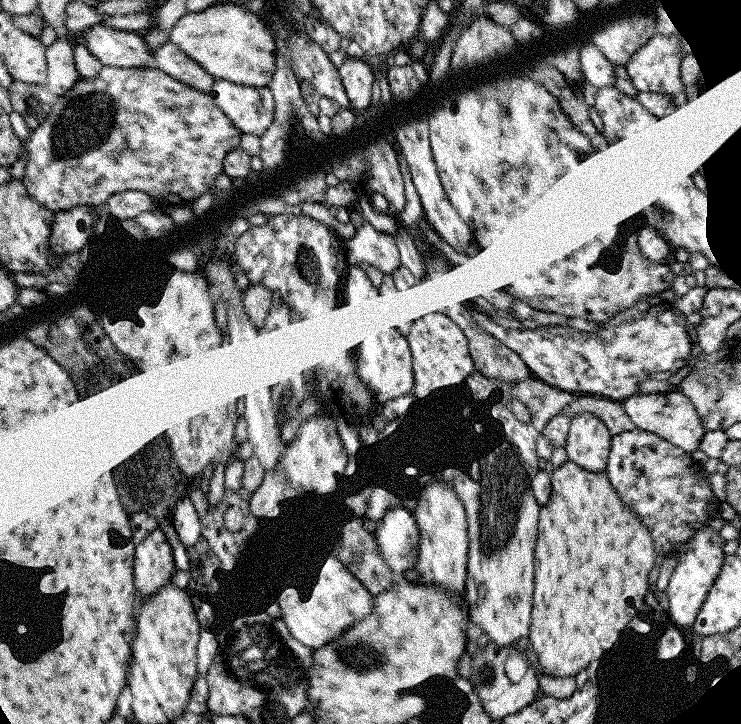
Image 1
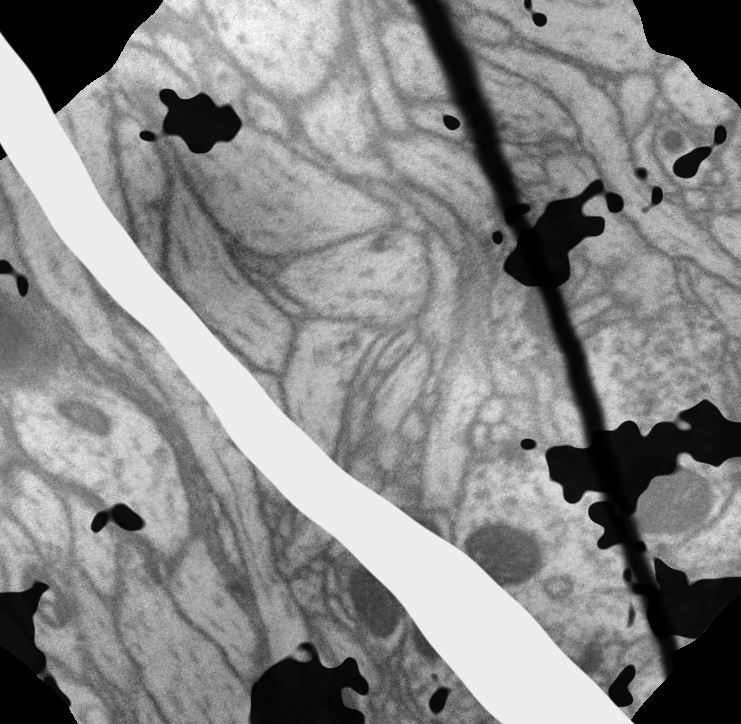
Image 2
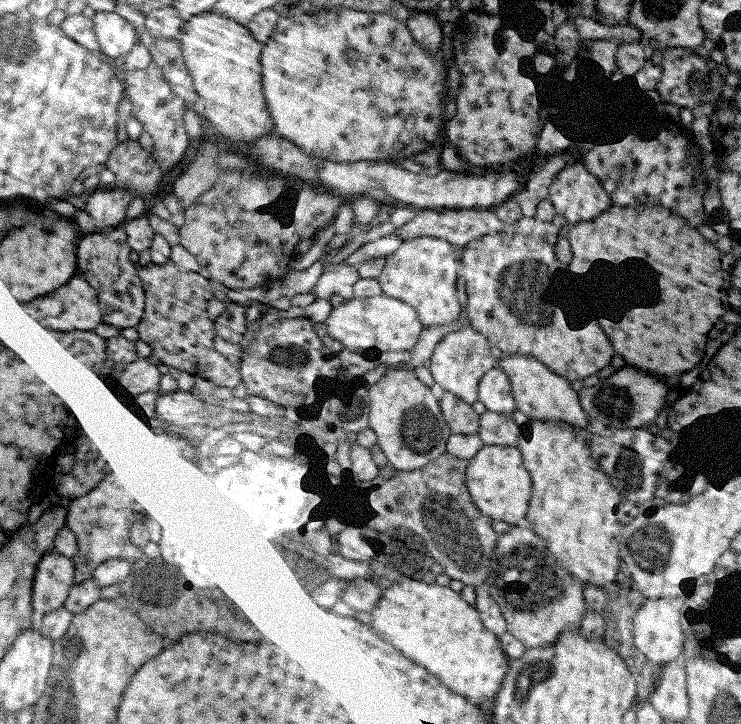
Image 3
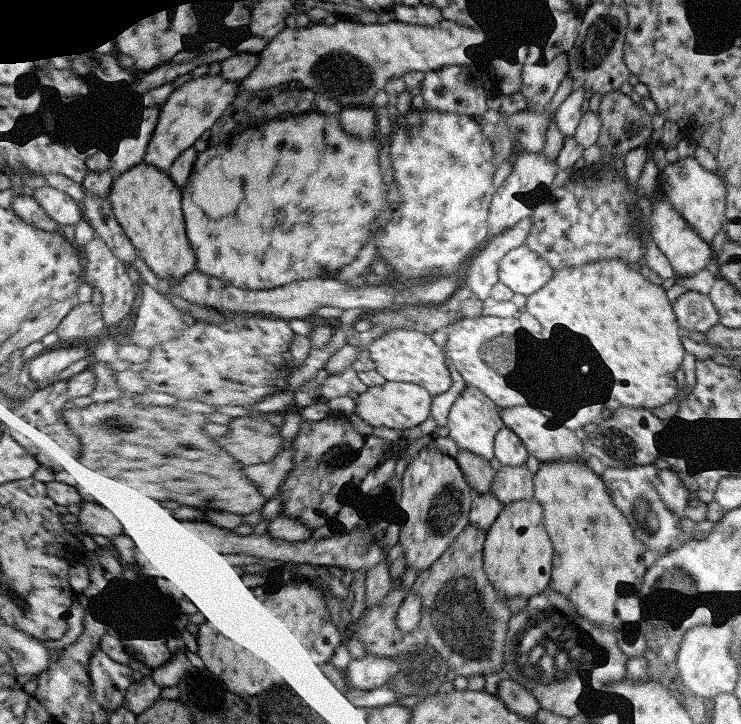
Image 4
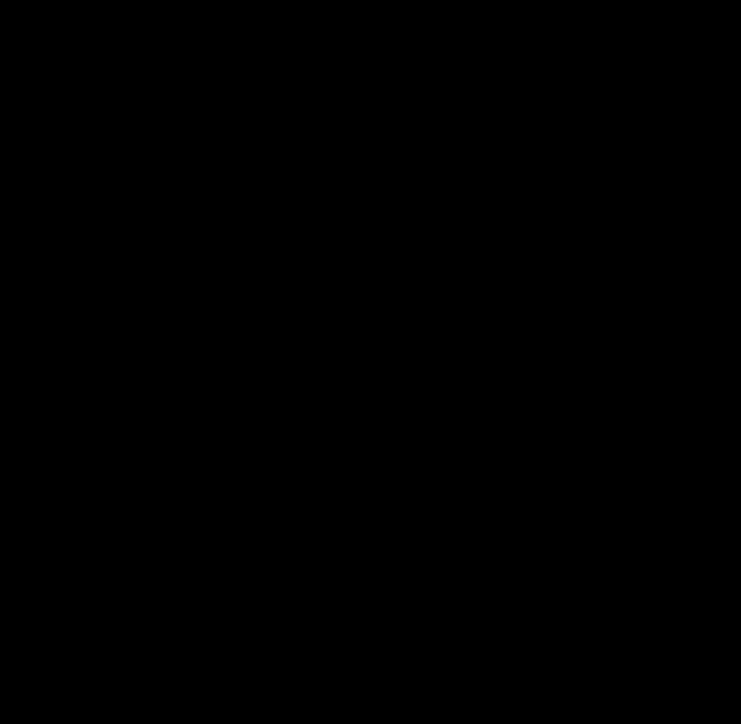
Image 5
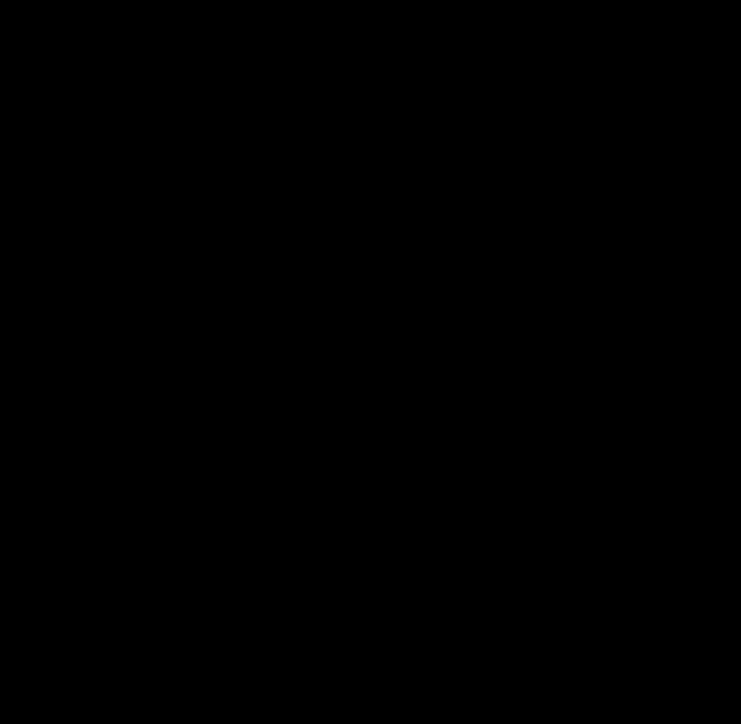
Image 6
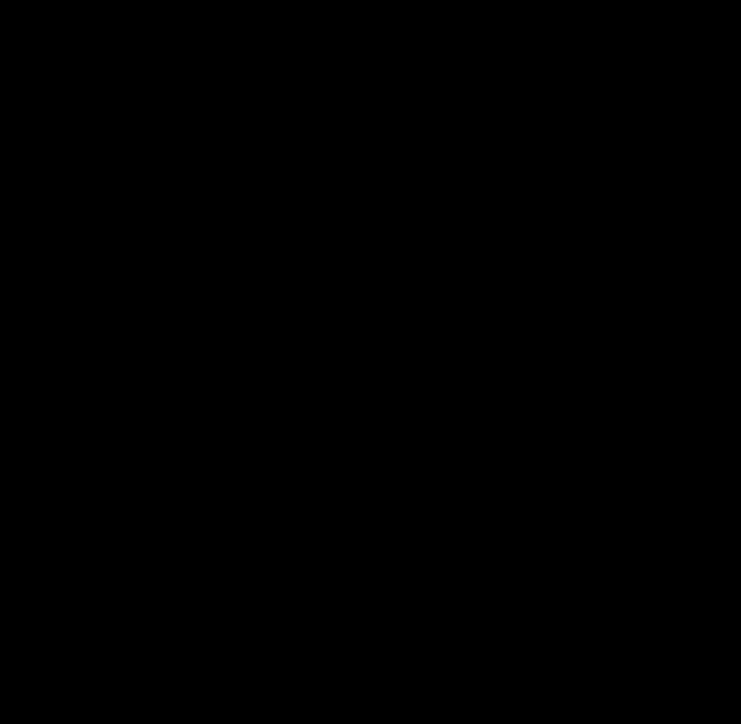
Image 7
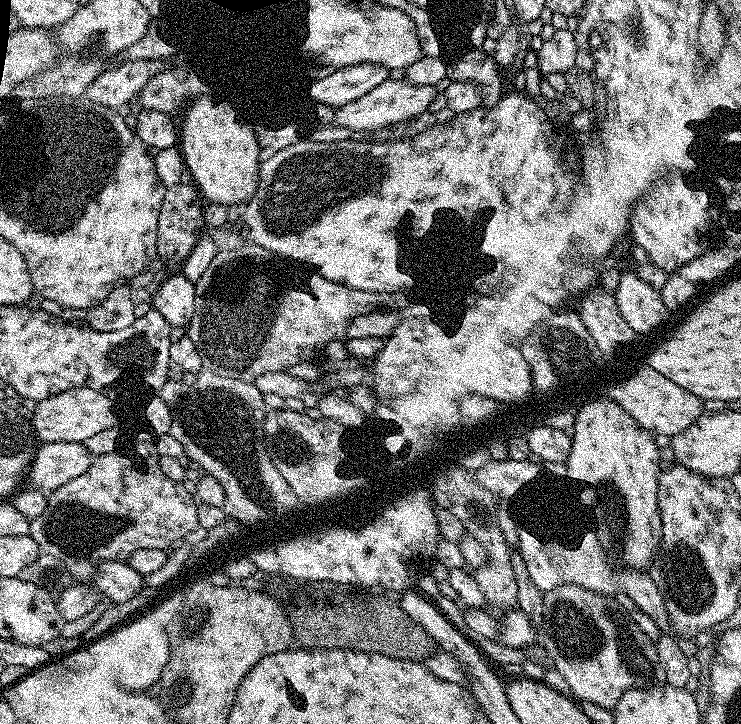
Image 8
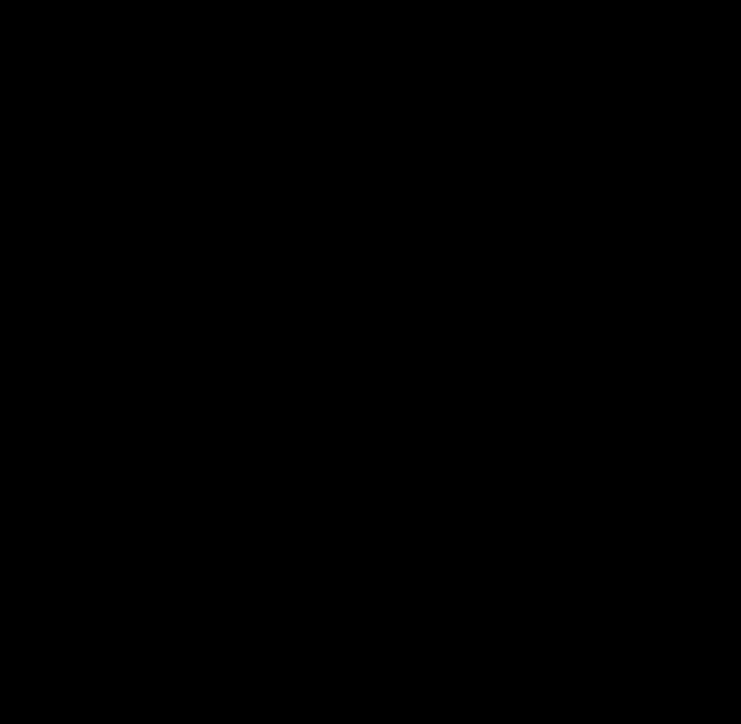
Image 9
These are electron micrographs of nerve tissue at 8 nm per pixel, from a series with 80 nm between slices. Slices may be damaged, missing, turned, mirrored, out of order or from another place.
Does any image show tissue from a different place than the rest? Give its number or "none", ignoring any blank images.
2

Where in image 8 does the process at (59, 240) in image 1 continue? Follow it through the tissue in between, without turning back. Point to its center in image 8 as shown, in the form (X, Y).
(119, 581)

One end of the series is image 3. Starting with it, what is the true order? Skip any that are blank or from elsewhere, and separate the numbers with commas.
3, 4, 1, 8

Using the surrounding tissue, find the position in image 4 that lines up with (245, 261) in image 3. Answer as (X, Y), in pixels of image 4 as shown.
(233, 382)

